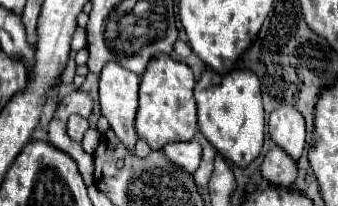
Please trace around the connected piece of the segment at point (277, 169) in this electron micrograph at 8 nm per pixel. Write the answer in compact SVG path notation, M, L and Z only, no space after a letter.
M273 146L261 164L263 178L275 186L293 186L297 172L297 162L291 162L291 158L287 158L279 146Z

